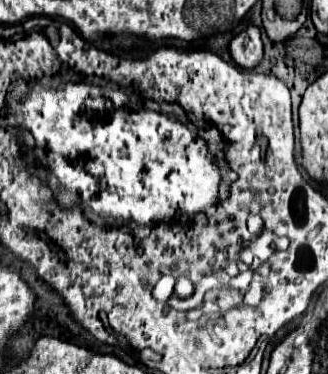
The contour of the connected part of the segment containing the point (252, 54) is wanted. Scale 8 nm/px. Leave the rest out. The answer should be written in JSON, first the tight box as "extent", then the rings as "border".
{"extent":[229,25,263,69],"border":[[[249,25],[245,31],[241,31],[239,35],[233,37],[229,51],[237,65],[241,65],[245,69],[253,69],[263,57],[261,31],[255,25]]]}

